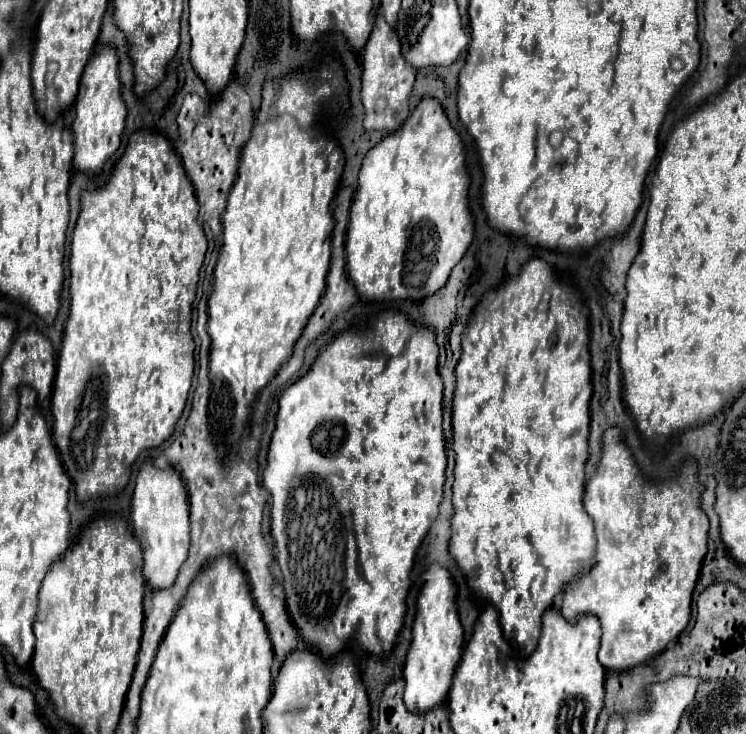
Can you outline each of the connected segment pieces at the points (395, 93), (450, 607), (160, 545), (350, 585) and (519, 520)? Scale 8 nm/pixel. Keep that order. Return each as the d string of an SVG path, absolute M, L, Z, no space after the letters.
M382 13L376 17L374 31L366 43L362 57L362 103L364 103L364 129L366 131L388 131L394 133L402 127L410 113L410 95L416 81L416 71L404 63L400 43L394 29L386 23Z
M432 565L424 573L424 587L418 597L418 613L412 627L412 645L404 665L404 703L408 711L430 711L436 703L444 703L448 697L448 687L452 685L452 675L462 659L464 645L464 633L454 597L456 587L450 573L440 565Z
M144 461L132 497L132 529L140 541L144 555L144 579L150 589L164 589L176 581L176 575L186 561L190 545L188 493L182 477L176 471L160 471L150 461Z
M400 311L386 315L386 319L374 321L374 329L368 333L358 333L354 329L340 333L332 343L320 349L320 355L310 367L310 371L282 393L276 431L272 435L268 451L268 467L264 471L264 487L272 495L270 533L276 545L276 563L284 577L282 585L292 623L296 623L296 629L302 633L302 639L314 649L318 649L318 653L326 661L334 659L340 651L344 651L348 643L356 643L360 649L368 651L374 657L392 653L406 617L406 597L410 589L410 571L414 565L414 557L432 521L438 515L444 487L444 471L446 447L442 433L442 379L438 373L434 331L428 327L412 325L408 317Z
M530 259L522 271L508 279L504 285L488 291L482 301L476 305L472 319L462 335L462 357L456 367L456 391L454 391L454 433L452 449L456 453L454 467L454 515L452 515L452 537L450 537L450 555L458 567L468 577L468 585L478 595L486 599L500 615L502 633L506 643L512 647L516 659L524 661L538 643L542 613L550 609L554 595L558 595L568 581L574 577L586 575L594 567L596 555L596 537L590 515L584 511L584 483L586 483L586 459L588 459L588 427L590 427L590 351L588 351L588 309L582 303L580 293L560 283L546 261Z

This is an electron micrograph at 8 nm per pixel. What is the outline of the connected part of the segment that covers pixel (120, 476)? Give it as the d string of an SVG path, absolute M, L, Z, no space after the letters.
M138 131L130 137L126 153L120 157L114 175L110 181L92 193L82 195L82 211L78 215L78 223L72 235L72 255L70 255L70 293L72 293L72 307L70 307L70 319L64 329L62 349L58 357L58 371L54 379L54 391L52 391L52 415L54 415L54 443L60 451L62 465L76 487L76 497L80 503L86 503L92 497L108 497L124 491L132 465L136 457L150 447L158 447L162 441L166 441L176 421L180 419L188 391L192 385L194 375L194 337L192 337L192 303L196 297L198 287L198 275L200 267L204 263L206 255L206 235L202 225L198 223L198 203L194 195L194 187L180 163L180 155L172 149L166 137L162 135L146 135L146 131Z

